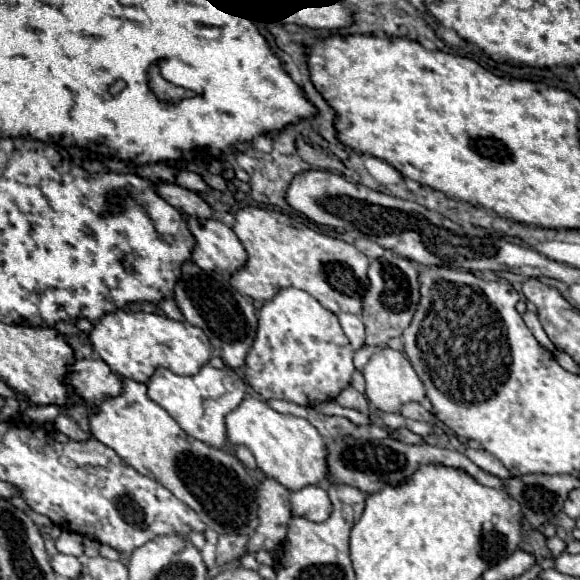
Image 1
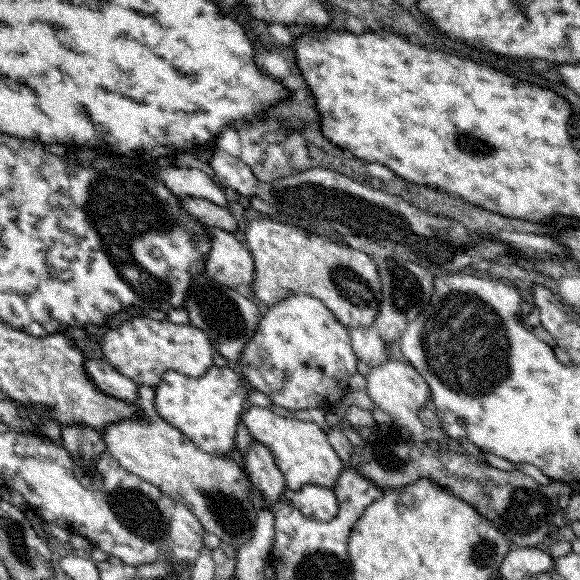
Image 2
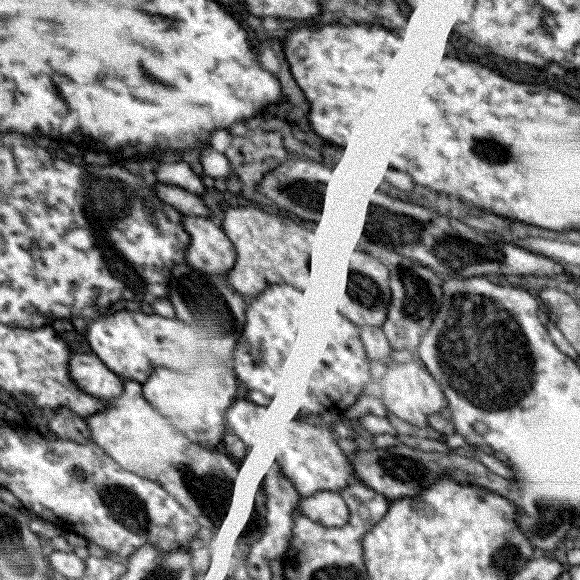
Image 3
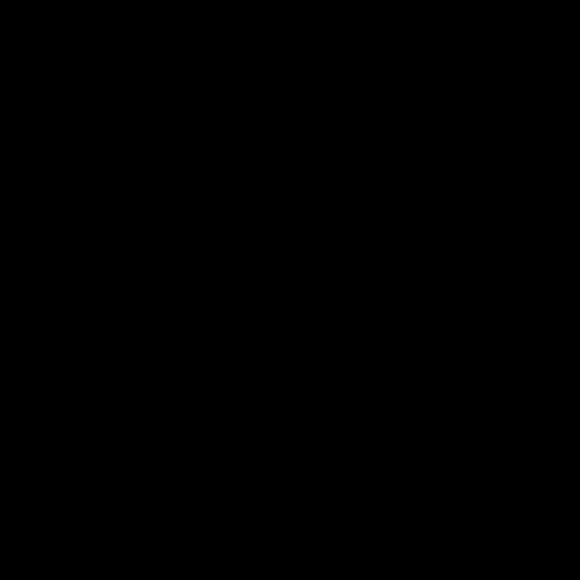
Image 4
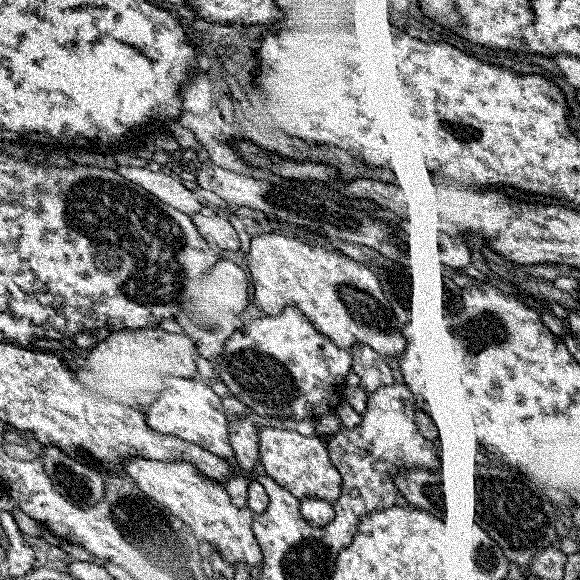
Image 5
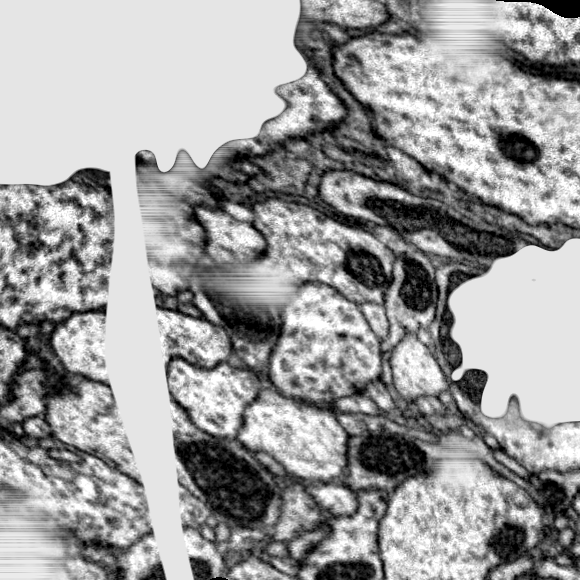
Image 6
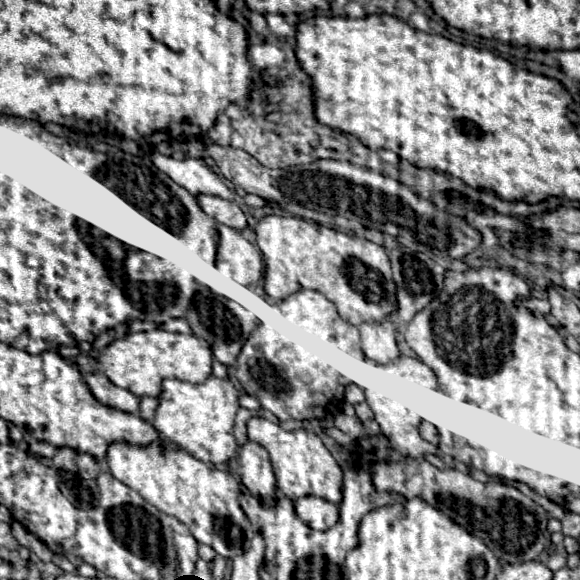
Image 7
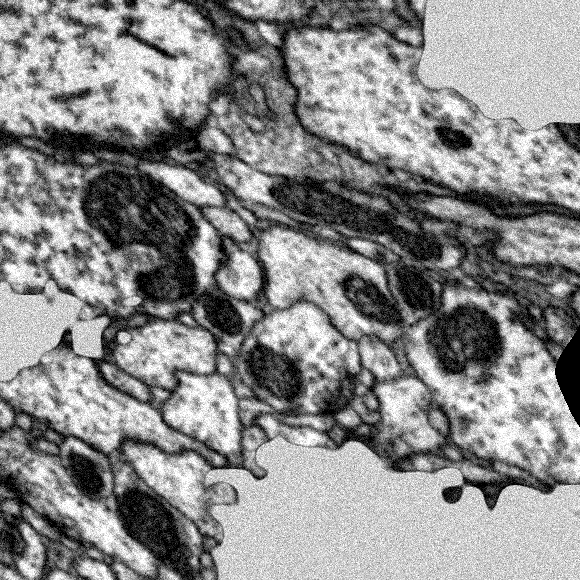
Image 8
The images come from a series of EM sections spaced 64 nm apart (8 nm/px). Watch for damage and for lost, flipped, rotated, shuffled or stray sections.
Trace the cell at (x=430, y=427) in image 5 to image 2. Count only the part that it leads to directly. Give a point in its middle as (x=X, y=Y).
(x=431, y=420)

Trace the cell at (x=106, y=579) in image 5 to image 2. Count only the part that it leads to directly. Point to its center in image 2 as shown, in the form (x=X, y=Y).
(x=84, y=572)

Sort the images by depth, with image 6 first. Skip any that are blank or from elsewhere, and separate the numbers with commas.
6, 1, 3, 2, 7, 8, 5

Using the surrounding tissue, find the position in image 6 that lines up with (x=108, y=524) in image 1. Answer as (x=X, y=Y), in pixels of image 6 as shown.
(x=87, y=527)

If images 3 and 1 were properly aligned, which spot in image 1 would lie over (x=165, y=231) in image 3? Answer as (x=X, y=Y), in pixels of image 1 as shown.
(x=178, y=237)

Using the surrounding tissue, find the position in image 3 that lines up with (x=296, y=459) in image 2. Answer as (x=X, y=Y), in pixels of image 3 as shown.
(x=308, y=464)

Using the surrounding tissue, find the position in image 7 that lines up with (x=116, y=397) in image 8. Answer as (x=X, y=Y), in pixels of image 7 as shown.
(x=109, y=410)

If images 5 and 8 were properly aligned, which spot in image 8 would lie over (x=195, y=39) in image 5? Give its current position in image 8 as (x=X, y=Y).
(x=214, y=35)

